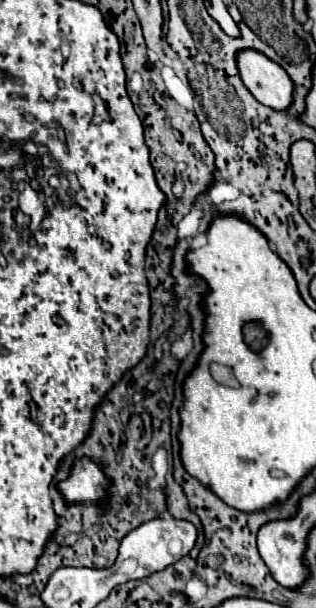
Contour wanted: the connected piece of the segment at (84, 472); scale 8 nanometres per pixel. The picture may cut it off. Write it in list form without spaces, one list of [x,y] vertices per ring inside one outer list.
[[[77,459],[75,467],[67,481],[59,483],[59,491],[67,501],[73,503],[97,503],[105,499],[105,487],[107,479],[103,477],[103,471],[97,467],[97,463],[89,459]]]

